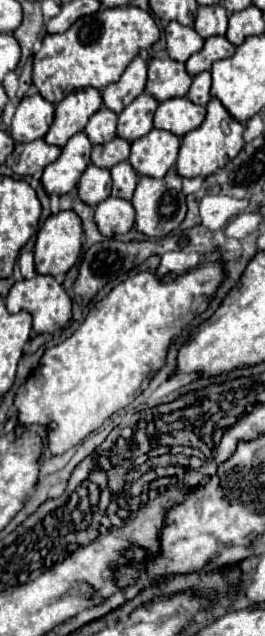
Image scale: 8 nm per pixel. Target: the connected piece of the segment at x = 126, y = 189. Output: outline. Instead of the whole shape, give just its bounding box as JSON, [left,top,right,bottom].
[111,161,139,199]

